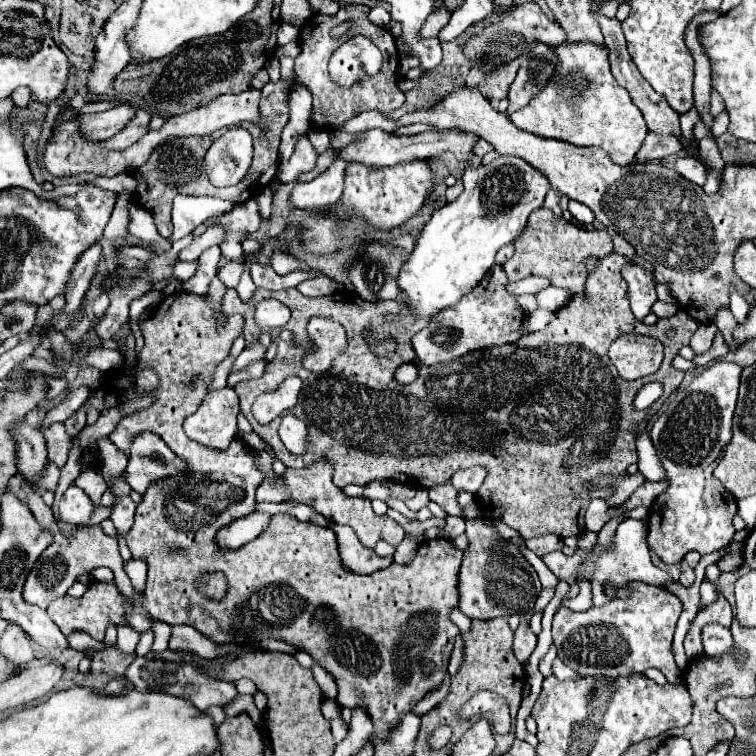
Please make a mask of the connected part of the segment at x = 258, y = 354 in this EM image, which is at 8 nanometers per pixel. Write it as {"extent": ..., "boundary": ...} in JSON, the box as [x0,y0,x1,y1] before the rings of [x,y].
{"extent":[232,343,264,373],"boundary":[[[254,343],[254,345],[248,345],[238,357],[236,357],[236,361],[234,361],[234,365],[232,365],[232,373],[234,371],[240,371],[240,369],[246,369],[248,365],[252,365],[254,361],[260,361],[262,357],[264,357],[264,347],[260,345],[260,343]]]}

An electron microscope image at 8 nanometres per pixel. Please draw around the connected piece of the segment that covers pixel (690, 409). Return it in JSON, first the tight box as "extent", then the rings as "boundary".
{"extent":[648,361,742,563],"boundary":[[[718,361],[710,365],[686,389],[678,389],[668,399],[664,413],[656,419],[650,431],[650,439],[666,469],[666,479],[670,481],[670,487],[662,495],[658,495],[658,499],[650,507],[650,531],[648,531],[648,545],[654,553],[658,553],[658,557],[664,563],[680,563],[688,551],[698,551],[700,555],[720,551],[732,541],[736,533],[732,525],[732,517],[738,513],[736,499],[724,489],[724,485],[712,473],[718,467],[720,459],[724,457],[724,449],[732,439],[732,417],[738,401],[740,373],[742,367],[736,363]]]}

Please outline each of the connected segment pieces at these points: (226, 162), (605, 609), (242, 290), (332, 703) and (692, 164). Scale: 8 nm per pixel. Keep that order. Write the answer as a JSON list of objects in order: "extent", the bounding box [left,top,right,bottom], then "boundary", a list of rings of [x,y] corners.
[{"extent":[206,127,253,187],"boundary":[[[242,127],[226,131],[206,151],[206,175],[214,187],[228,187],[241,181],[250,168],[253,137]]]},{"extent":[552,581,682,683],"boundary":[[[638,581],[630,583],[630,591],[632,595],[628,599],[616,599],[582,613],[560,607],[552,623],[558,657],[580,675],[618,679],[656,667],[668,677],[668,683],[680,683],[682,675],[670,647],[676,621],[682,613],[682,601],[670,591]]]},{"extent":[236,261,256,301],"boundary":[[[246,261],[246,263],[244,263],[244,273],[242,273],[242,277],[240,277],[240,283],[238,283],[236,291],[238,291],[238,295],[240,295],[242,301],[250,301],[254,289],[256,289],[256,285],[252,283],[252,277],[250,277],[250,265],[248,265],[248,261]]]},{"extent":[322,698,342,720],"boundary":[[[324,698],[322,700],[322,714],[328,720],[341,717],[342,707],[335,700]]]},{"extent":[672,155,706,185],"boundary":[[[688,155],[686,157],[678,157],[678,159],[674,159],[672,169],[676,173],[680,173],[684,179],[688,179],[688,181],[692,181],[696,185],[702,185],[704,179],[706,179],[704,165],[696,157],[688,157]]]}]

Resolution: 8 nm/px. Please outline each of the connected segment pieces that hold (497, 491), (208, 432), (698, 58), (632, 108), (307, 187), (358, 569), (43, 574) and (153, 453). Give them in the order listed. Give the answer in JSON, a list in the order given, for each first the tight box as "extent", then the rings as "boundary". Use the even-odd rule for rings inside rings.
[{"extent":[234,253,698,539],"boundary":[[[610,253],[602,259],[598,259],[598,267],[588,277],[586,289],[588,297],[574,295],[562,309],[556,311],[550,325],[538,333],[524,335],[516,343],[508,343],[504,347],[492,347],[484,351],[472,351],[462,357],[462,361],[452,361],[438,367],[424,367],[418,363],[414,349],[411,345],[412,337],[426,327],[431,318],[420,318],[410,311],[408,303],[394,300],[362,301],[354,293],[342,293],[338,297],[304,297],[298,289],[286,289],[286,291],[270,291],[270,297],[282,301],[290,311],[292,317],[286,323],[286,329],[294,333],[295,340],[300,349],[290,349],[288,345],[280,345],[276,359],[268,365],[262,379],[252,379],[238,383],[234,389],[240,397],[240,411],[246,415],[250,425],[254,427],[254,433],[266,439],[278,459],[286,467],[312,467],[322,457],[334,467],[334,483],[338,487],[344,487],[348,483],[366,485],[372,479],[392,479],[396,483],[404,483],[408,487],[416,489],[428,489],[436,485],[436,477],[450,477],[452,473],[460,469],[470,467],[484,467],[486,469],[486,481],[480,487],[480,493],[476,495],[476,503],[480,509],[490,509],[492,505],[500,505],[502,521],[510,527],[514,527],[524,539],[532,537],[544,537],[548,533],[558,535],[560,539],[570,535],[582,535],[586,529],[584,525],[584,503],[590,503],[588,493],[582,493],[582,485],[586,483],[586,477],[604,473],[604,469],[614,469],[618,477],[618,487],[610,497],[606,497],[608,507],[622,505],[640,485],[644,485],[644,475],[624,475],[626,467],[636,461],[636,437],[646,431],[648,417],[654,415],[662,403],[668,399],[670,393],[678,389],[678,385],[684,379],[684,371],[678,371],[672,367],[674,357],[682,347],[690,343],[690,337],[696,333],[698,322],[685,311],[679,311],[676,315],[659,319],[654,325],[644,325],[634,317],[630,311],[630,295],[628,295],[628,283],[622,277],[622,269],[632,265],[632,259]],[[312,317],[328,317],[344,325],[348,339],[348,348],[344,355],[334,363],[332,371],[328,373],[312,373],[306,371],[302,365],[302,352],[308,349],[308,321]],[[370,327],[374,337],[387,339],[394,337],[398,341],[398,349],[394,357],[376,357],[368,345],[364,343],[362,329]],[[668,330],[674,330],[674,336],[668,338]],[[622,333],[642,333],[660,340],[664,345],[664,359],[662,365],[654,375],[642,377],[638,381],[624,381],[618,377],[616,367],[612,365],[608,353],[610,343],[622,335]],[[402,363],[416,363],[418,365],[418,379],[412,385],[398,385],[394,381],[394,365]],[[298,375],[304,381],[304,387],[300,391],[300,401],[296,407],[290,409],[292,415],[302,419],[310,429],[310,441],[312,447],[304,455],[290,453],[284,443],[278,437],[278,425],[280,419],[274,419],[270,425],[256,423],[252,415],[252,403],[258,395],[272,391],[278,387],[286,377]],[[646,383],[662,383],[664,393],[658,401],[658,405],[652,405],[644,411],[634,409],[634,397]]]},{"extent":[184,397,238,451],"boundary":[[[206,397],[198,411],[184,421],[184,431],[192,441],[204,447],[226,451],[236,437],[236,423],[226,423],[226,415],[232,409],[214,407],[210,411],[210,407],[204,409],[204,403],[238,403],[238,397]]]},{"extent":[686,11,720,129],"boundary":[[[706,11],[704,15],[700,15],[698,19],[694,19],[688,25],[686,31],[686,43],[692,51],[694,58],[694,83],[693,95],[694,106],[700,113],[702,122],[711,129],[713,123],[713,116],[710,113],[710,100],[711,100],[711,65],[707,55],[704,53],[703,47],[698,39],[698,25],[704,25],[708,21],[714,21],[720,17],[720,11]]]},{"extent":[510,41,648,165],"boundary":[[[584,41],[554,45],[552,51],[558,57],[554,75],[526,107],[510,115],[514,125],[546,139],[560,139],[580,147],[600,147],[616,165],[634,163],[648,135],[648,125],[640,109],[632,103],[630,93],[616,83],[610,71],[608,47]]]},{"extent":[290,159,346,209],"boundary":[[[336,159],[314,181],[294,185],[290,193],[290,203],[298,209],[320,209],[336,203],[344,189],[344,171],[346,163],[342,159]]]},{"extent":[332,523,392,575],"boundary":[[[334,523],[332,529],[338,537],[342,561],[350,571],[354,571],[358,575],[372,575],[374,571],[380,571],[380,569],[386,569],[388,565],[392,565],[392,557],[380,557],[380,555],[376,555],[374,549],[364,547],[350,527]]]},{"extent":[22,481,132,609],"boundary":[[[24,481],[22,483],[22,491],[26,493],[26,499],[28,499],[28,507],[30,511],[34,513],[36,521],[40,523],[42,529],[46,531],[52,531],[54,535],[54,541],[50,547],[46,547],[46,551],[40,555],[38,563],[32,567],[32,571],[28,573],[28,579],[26,579],[26,585],[24,585],[24,599],[28,599],[28,603],[34,603],[42,609],[48,607],[50,601],[54,601],[56,597],[60,597],[62,593],[68,591],[68,587],[72,587],[72,583],[80,577],[80,575],[86,575],[86,573],[92,573],[96,567],[110,567],[114,571],[114,577],[116,577],[116,585],[118,585],[118,591],[122,595],[130,595],[132,589],[132,583],[124,571],[124,559],[120,557],[118,553],[118,541],[114,537],[108,537],[100,525],[86,525],[86,527],[76,527],[72,531],[70,537],[62,535],[60,529],[58,529],[58,521],[54,519],[52,515],[52,509],[48,509],[48,505],[44,505],[42,501],[42,495],[40,491],[34,491],[30,493],[28,491],[28,483]]]},{"extent":[128,433,188,495],"boundary":[[[142,433],[128,449],[128,483],[140,495],[146,489],[166,477],[176,477],[188,471],[188,463],[178,457],[158,435]]]}]

